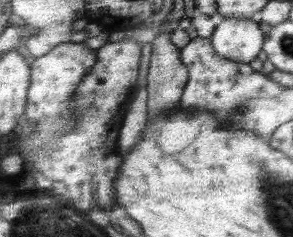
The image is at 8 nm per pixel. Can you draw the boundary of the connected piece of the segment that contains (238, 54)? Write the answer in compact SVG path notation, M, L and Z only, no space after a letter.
M224 18L210 37L219 56L240 63L249 63L257 58L266 40L257 21L239 18Z

